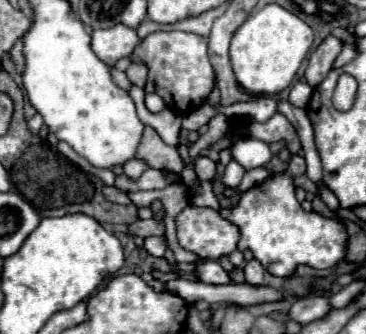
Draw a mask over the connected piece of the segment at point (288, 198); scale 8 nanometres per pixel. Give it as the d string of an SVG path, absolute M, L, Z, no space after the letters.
M294 155L290 165L288 165L286 175L274 175L272 179L264 181L262 185L252 187L250 191L246 191L240 197L240 203L234 209L222 209L220 211L226 219L230 219L240 229L238 249L250 249L254 253L254 257L274 277L292 277L298 265L310 265L314 269L332 269L346 257L346 245L348 245L350 235L346 233L344 223L338 221L338 219L322 217L320 213L314 211L306 212L300 207L300 203L298 203L298 199L294 195L294 183L290 183L290 177L292 175L302 175L302 173L306 173L306 161L304 161L304 157Z

